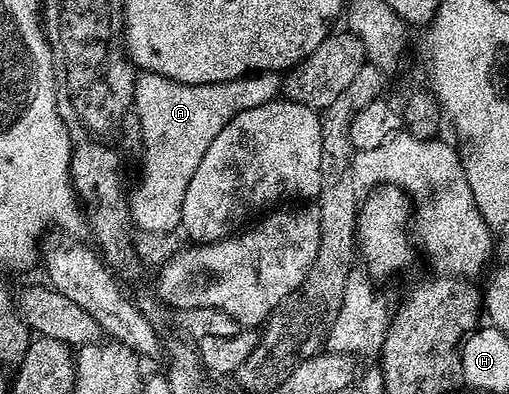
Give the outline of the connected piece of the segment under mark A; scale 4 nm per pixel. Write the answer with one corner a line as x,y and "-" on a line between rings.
141,72
132,89
132,104
135,120
140,120
144,162
140,165
140,182
127,194
135,228
145,233
179,230
186,187
190,187
190,178
198,171
206,147
214,143
214,135
218,135
234,115
275,101
281,93
280,73
250,73
222,83
183,85
157,73

